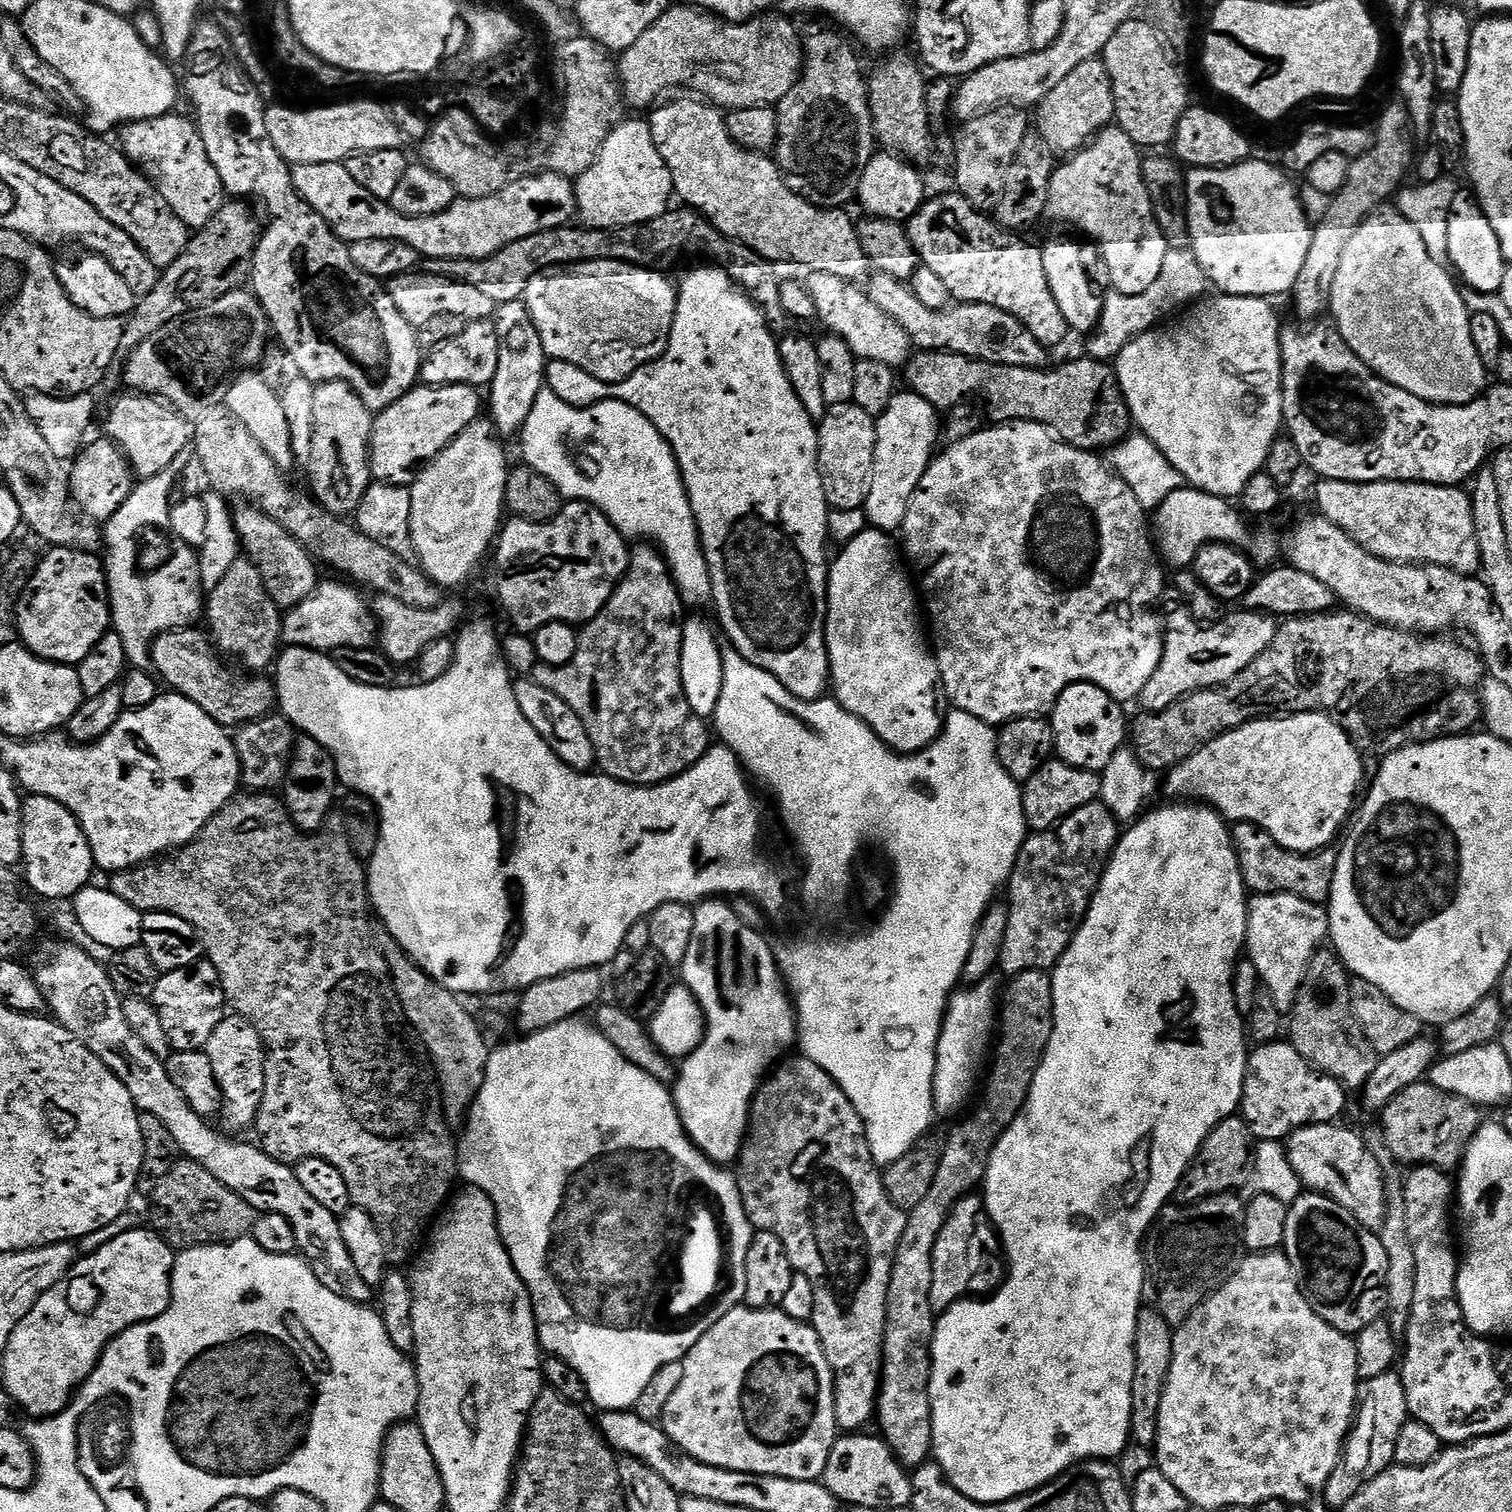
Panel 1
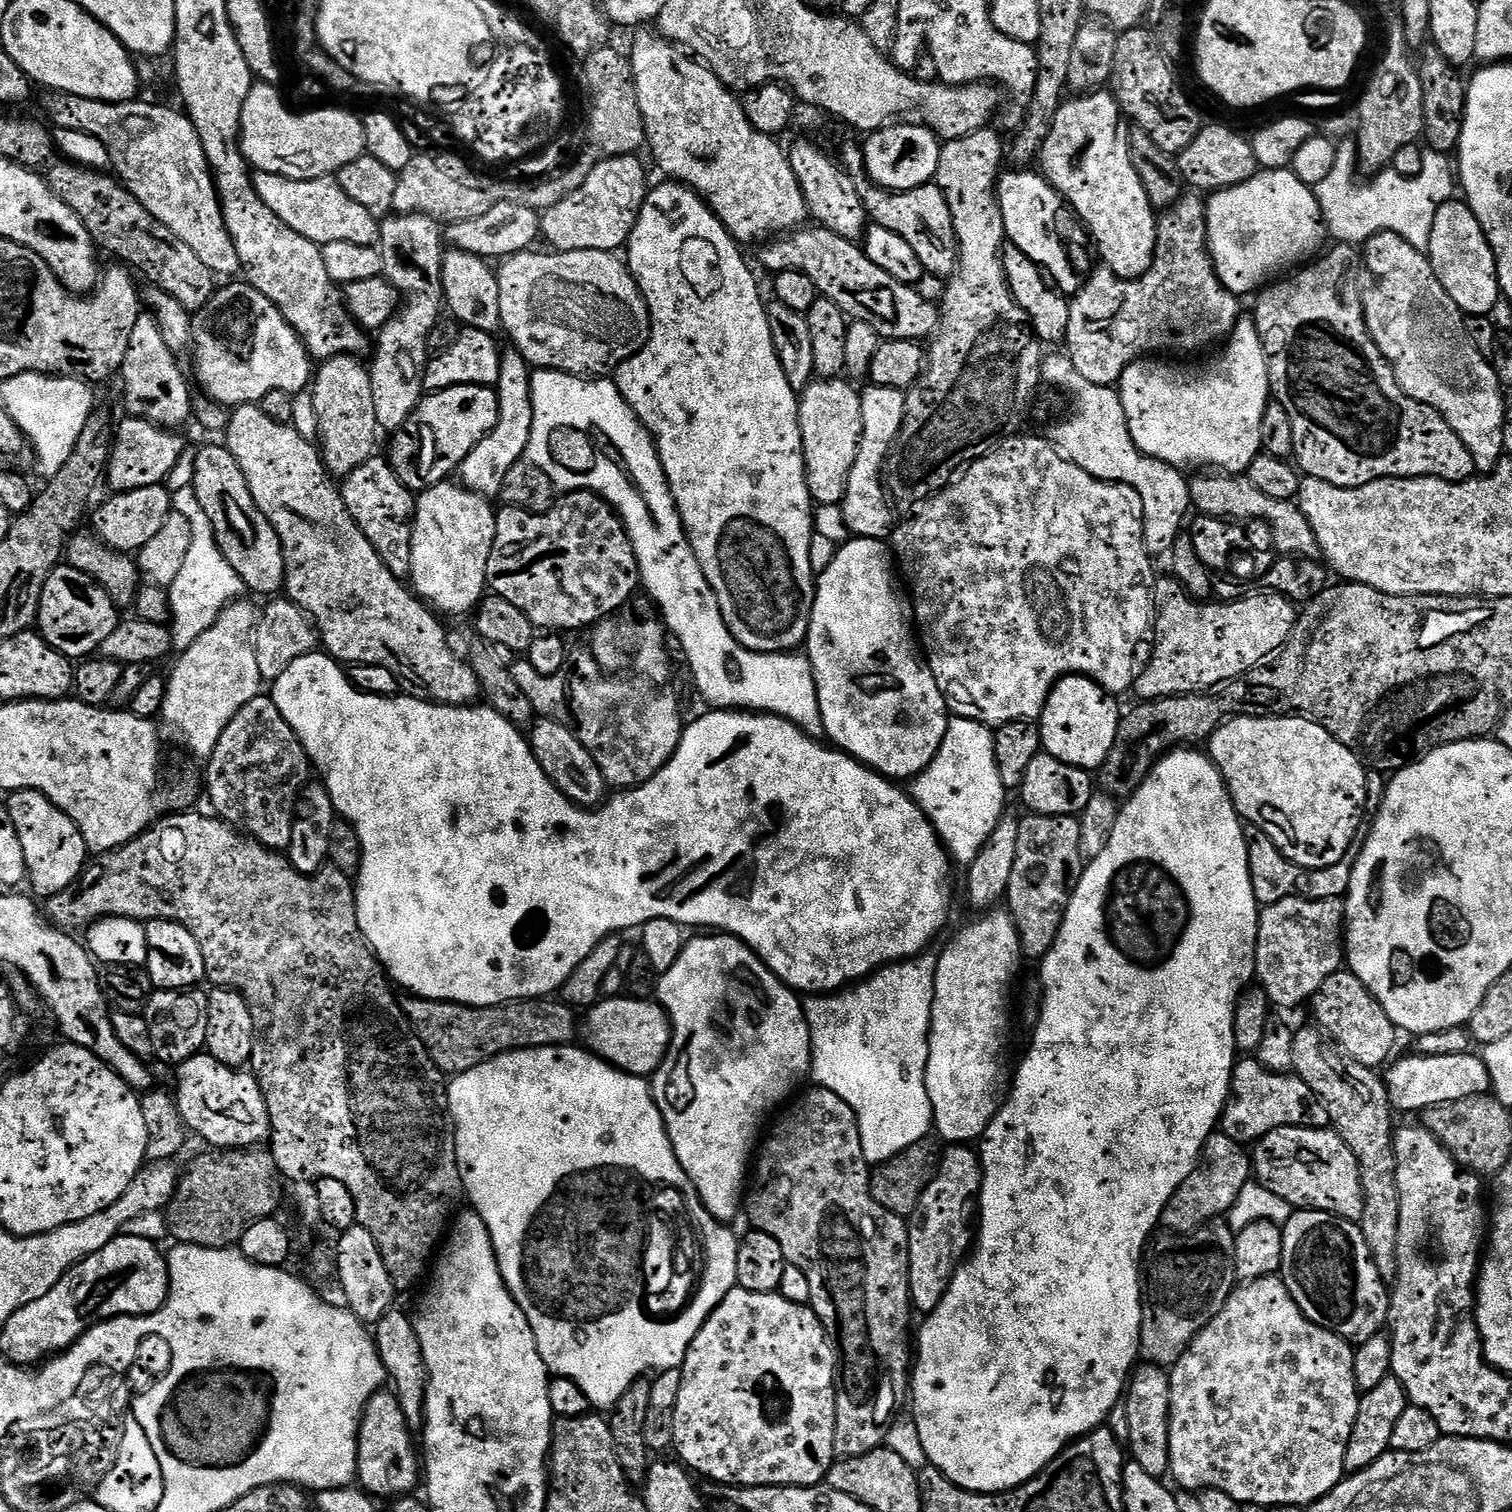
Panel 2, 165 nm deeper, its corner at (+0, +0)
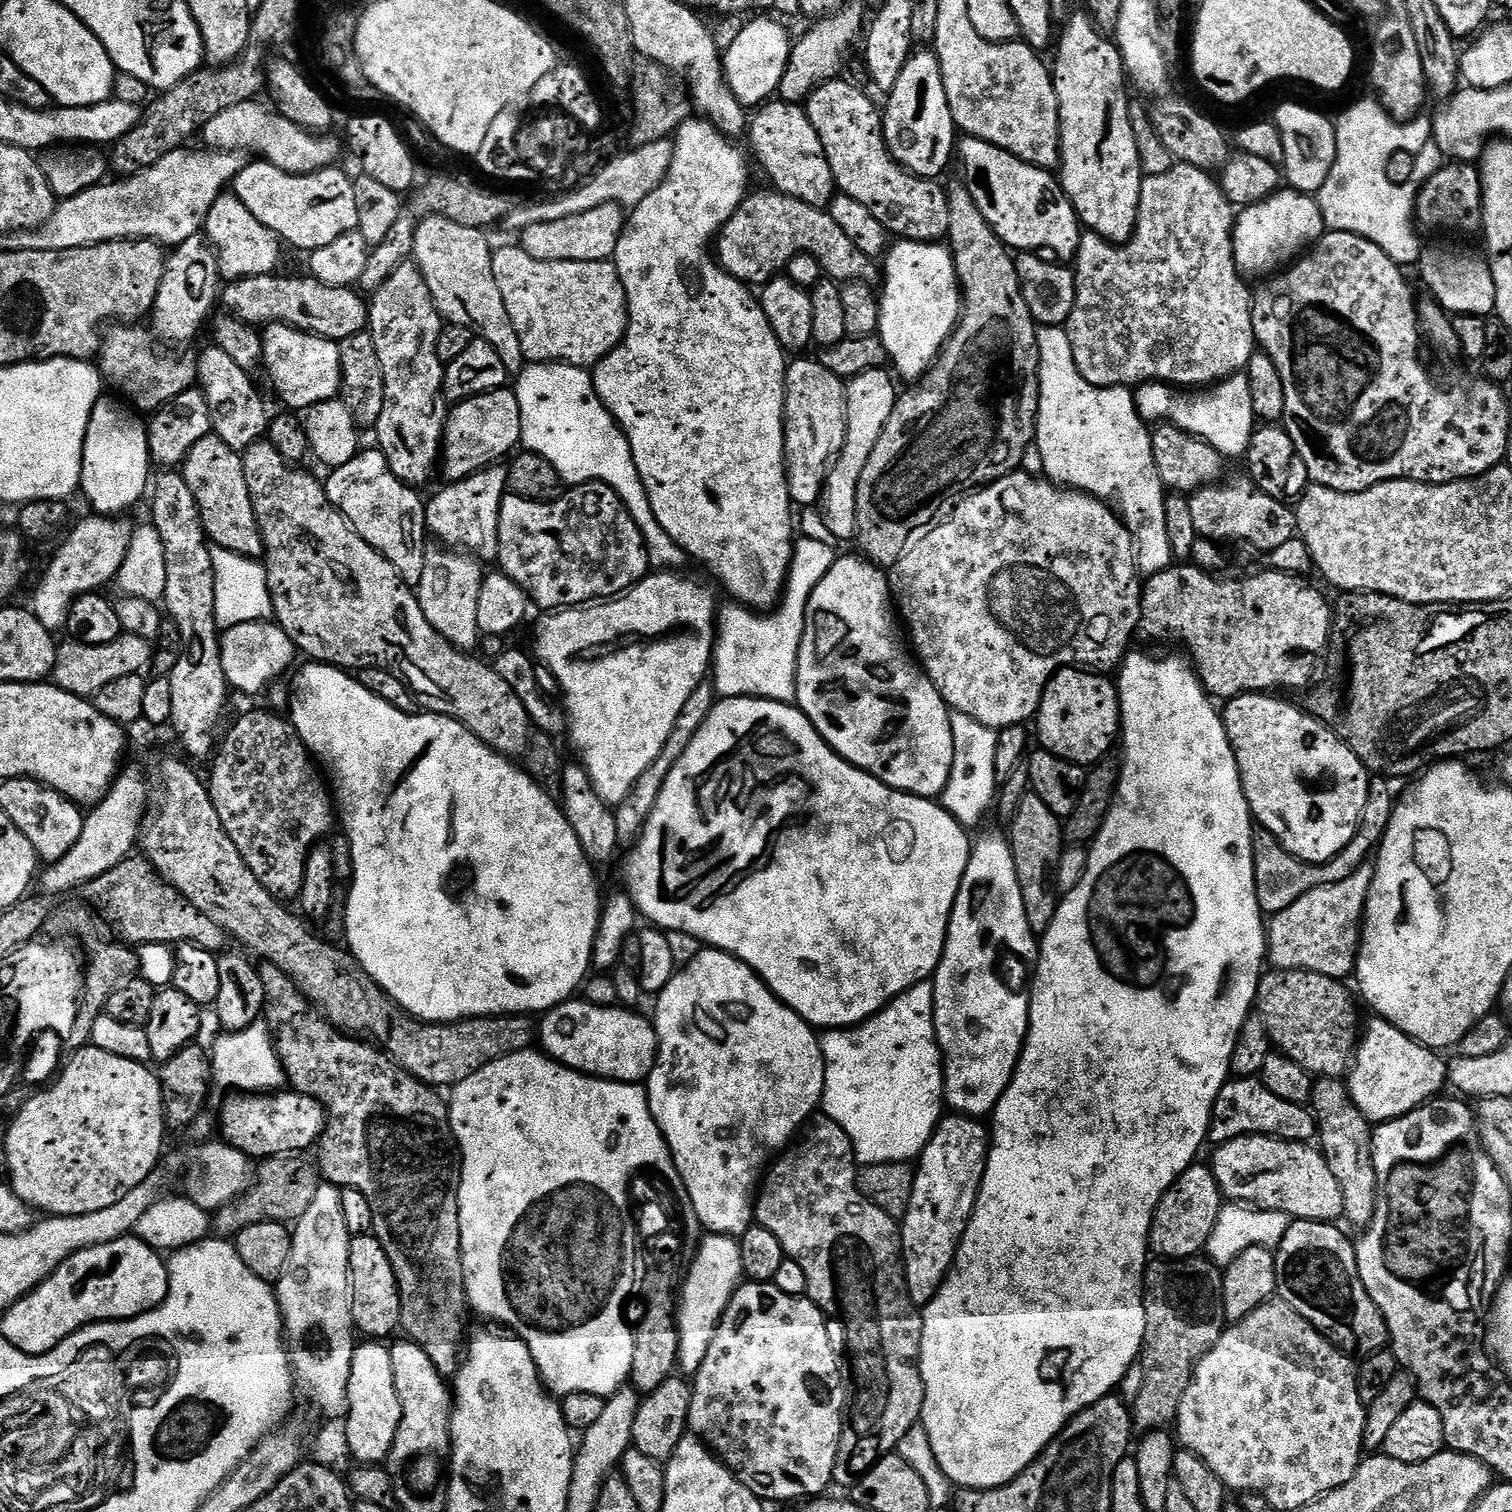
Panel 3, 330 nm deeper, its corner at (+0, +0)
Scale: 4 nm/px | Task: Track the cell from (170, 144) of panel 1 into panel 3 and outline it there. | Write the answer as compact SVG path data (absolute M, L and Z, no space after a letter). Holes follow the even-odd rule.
M221 194L210 206L208 216L204 219L203 235L207 236L212 247L216 249L216 258L220 262L220 270L225 281L241 280L251 276L271 276L280 264L280 248L282 241L246 206L242 206L235 194Z

